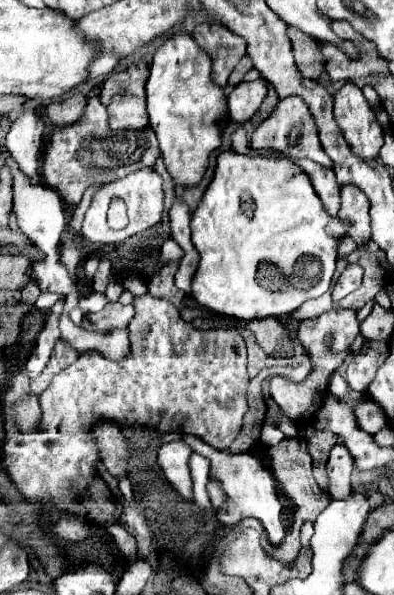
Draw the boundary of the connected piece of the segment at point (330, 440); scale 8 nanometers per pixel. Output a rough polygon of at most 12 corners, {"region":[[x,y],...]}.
{"region":[[315,431],[307,441],[313,457],[313,477],[327,489],[325,465],[337,445],[333,433]]}

